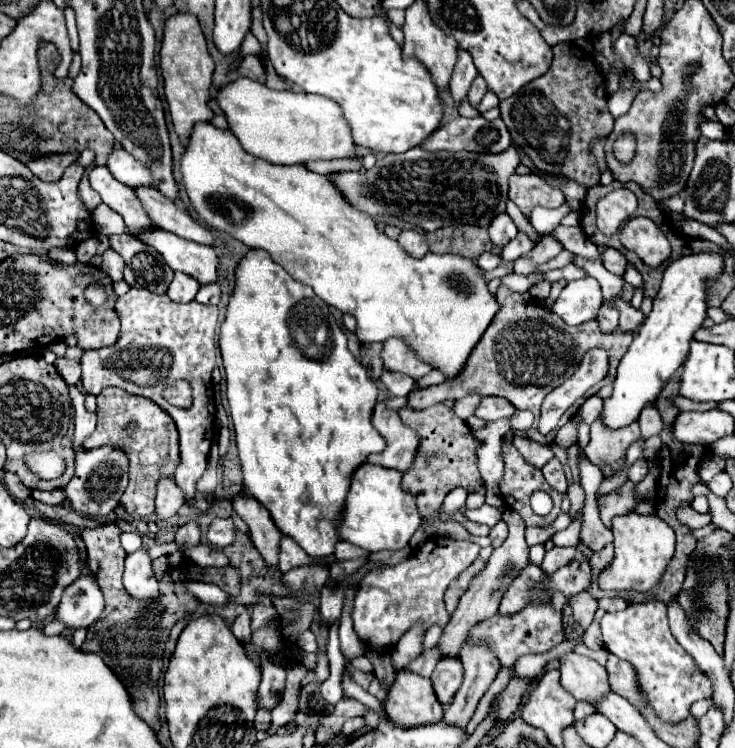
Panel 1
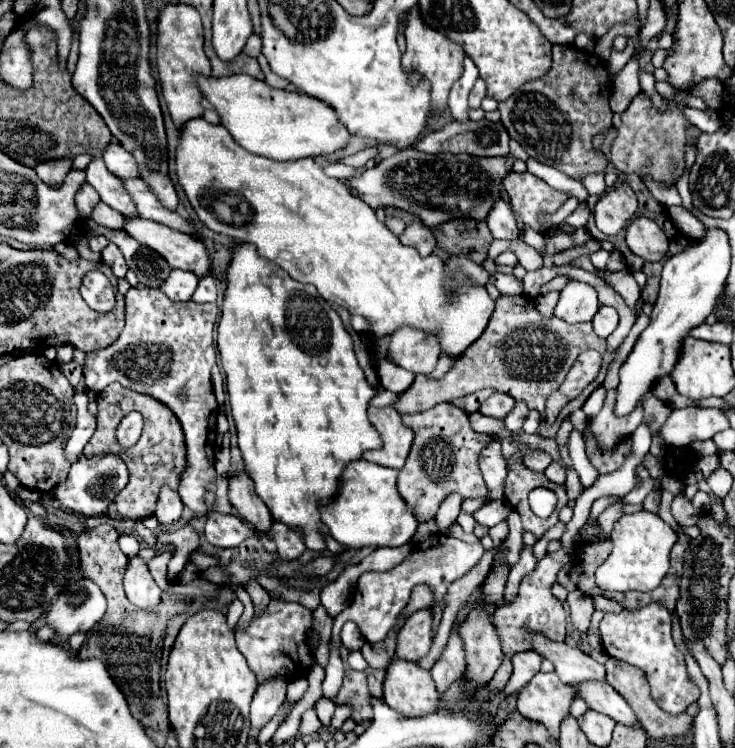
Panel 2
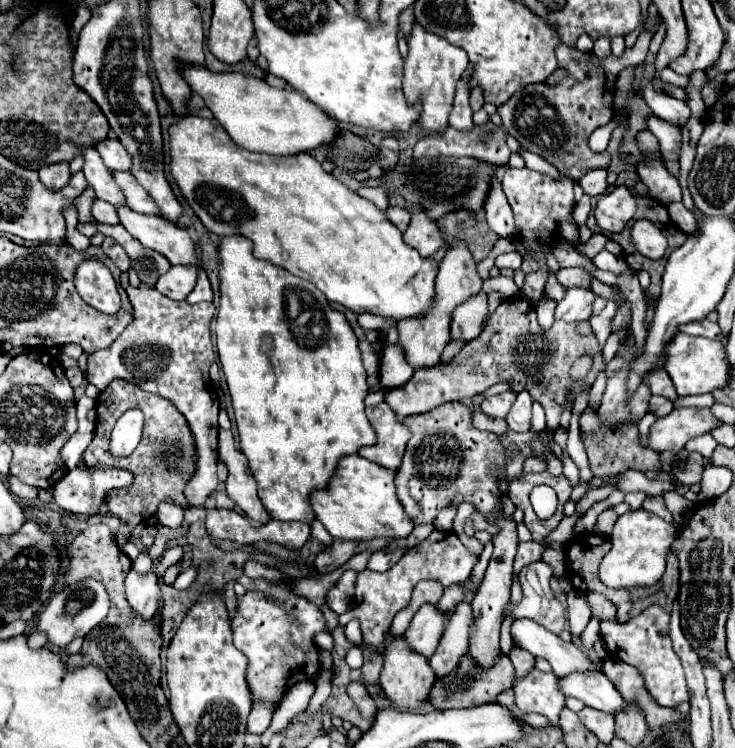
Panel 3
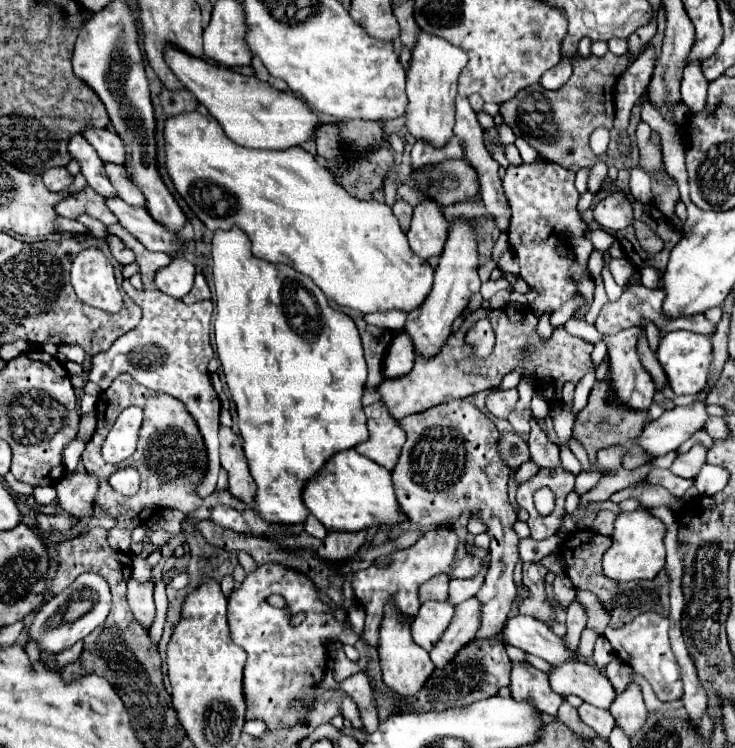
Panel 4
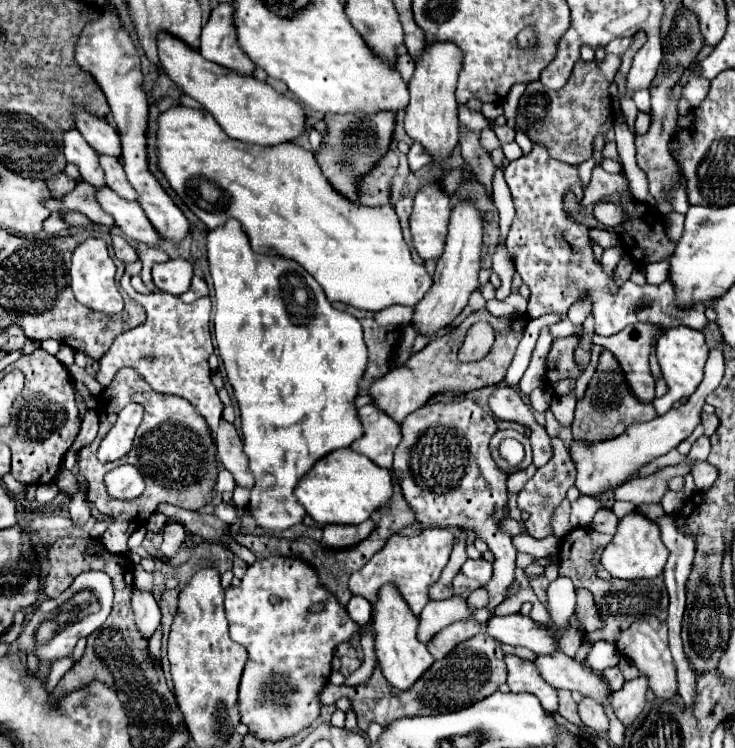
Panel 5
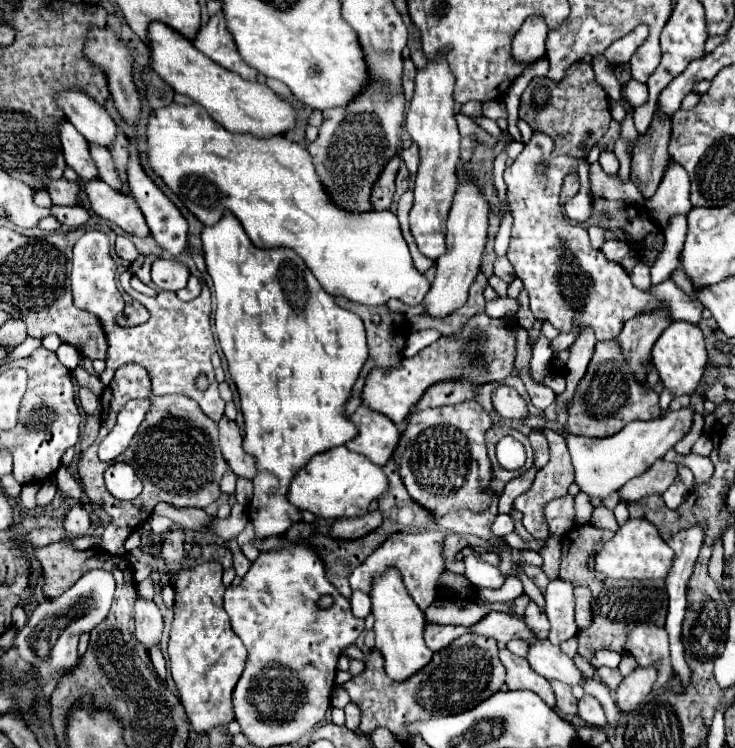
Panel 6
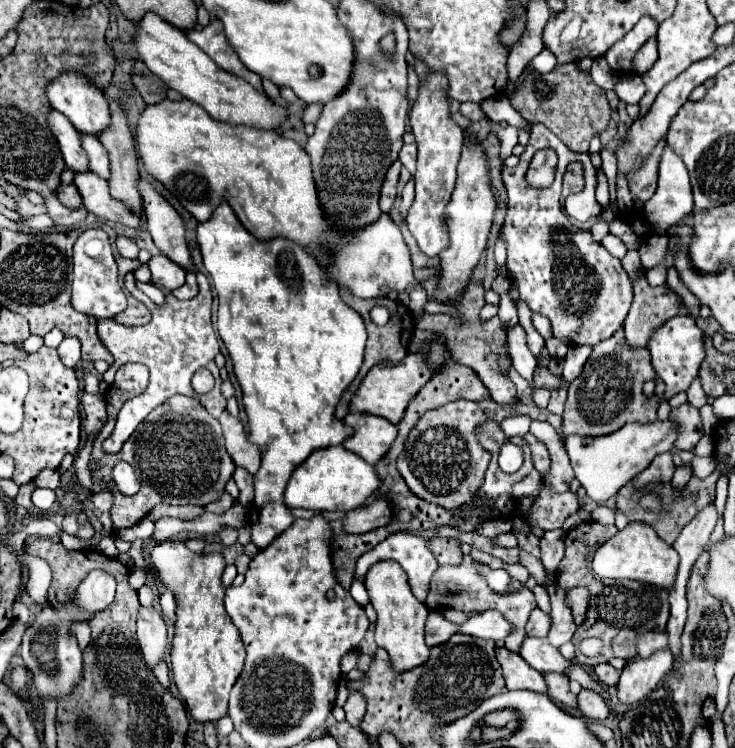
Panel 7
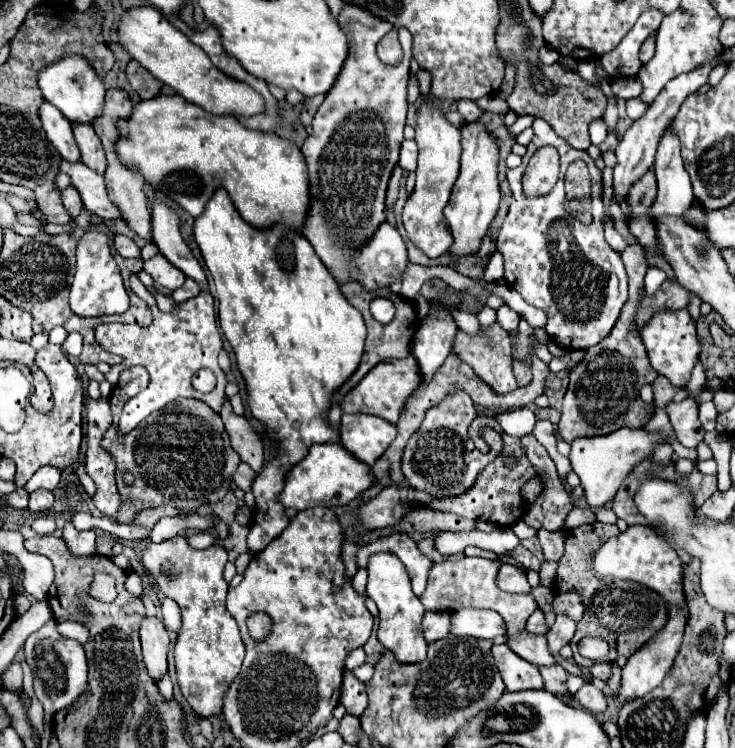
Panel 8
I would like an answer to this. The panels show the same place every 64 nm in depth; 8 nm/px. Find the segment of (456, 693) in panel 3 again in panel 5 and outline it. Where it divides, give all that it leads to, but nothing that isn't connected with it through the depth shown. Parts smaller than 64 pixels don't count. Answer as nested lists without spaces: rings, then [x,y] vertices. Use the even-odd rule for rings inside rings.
[[[480,632],[470,640],[458,644],[458,648],[454,648],[452,654],[448,654],[444,660],[434,662],[432,668],[408,692],[392,694],[392,686],[384,680],[380,666],[376,666],[366,686],[348,688],[348,686],[334,686],[328,682],[320,692],[322,694],[320,702],[334,704],[342,696],[350,698],[354,712],[358,716],[358,728],[366,732],[366,728],[372,722],[384,726],[390,724],[392,720],[398,720],[400,716],[424,716],[424,714],[440,714],[440,712],[466,708],[468,704],[488,698],[504,682],[506,682],[506,664],[504,664],[502,644],[496,638]]]

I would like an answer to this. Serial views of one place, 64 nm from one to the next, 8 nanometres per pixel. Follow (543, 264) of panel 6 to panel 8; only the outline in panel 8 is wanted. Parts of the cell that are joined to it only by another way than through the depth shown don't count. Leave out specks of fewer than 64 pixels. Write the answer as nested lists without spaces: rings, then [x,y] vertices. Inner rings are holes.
[[[540,118],[532,124],[534,138],[528,144],[528,152],[522,156],[522,164],[514,170],[506,170],[506,178],[512,190],[512,202],[508,216],[498,232],[496,246],[504,254],[504,278],[530,306],[540,308],[548,316],[546,332],[550,340],[558,342],[566,350],[582,350],[604,340],[628,300],[628,278],[620,254],[616,254],[604,240],[602,218],[594,216],[590,224],[582,224],[578,218],[566,212],[564,196],[564,172],[570,162],[582,158],[588,164],[592,192],[600,192],[600,170],[588,152],[574,150]],[[554,146],[560,154],[560,178],[550,194],[538,198],[526,198],[522,190],[522,174],[530,156],[542,148]]]

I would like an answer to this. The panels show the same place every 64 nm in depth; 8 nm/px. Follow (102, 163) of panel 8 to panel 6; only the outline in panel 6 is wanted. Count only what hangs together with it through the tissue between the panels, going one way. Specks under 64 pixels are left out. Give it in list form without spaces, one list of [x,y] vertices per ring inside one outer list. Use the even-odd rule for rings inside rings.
[[[94,144],[90,146],[90,152],[92,152],[92,158],[94,158],[96,166],[98,166],[100,180],[104,180],[106,184],[110,184],[110,188],[114,188],[118,192],[124,192],[124,182],[118,176],[118,170],[114,166],[112,154],[108,150],[104,150],[104,148],[94,148]]]

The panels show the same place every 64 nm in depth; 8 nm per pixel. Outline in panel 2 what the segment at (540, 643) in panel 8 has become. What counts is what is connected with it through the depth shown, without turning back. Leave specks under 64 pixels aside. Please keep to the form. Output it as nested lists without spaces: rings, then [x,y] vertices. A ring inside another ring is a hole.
[[[606,680],[604,684],[584,684],[584,688],[574,688],[574,692],[576,696],[584,698],[592,710],[610,716],[614,722],[630,728],[642,728],[634,710]]]

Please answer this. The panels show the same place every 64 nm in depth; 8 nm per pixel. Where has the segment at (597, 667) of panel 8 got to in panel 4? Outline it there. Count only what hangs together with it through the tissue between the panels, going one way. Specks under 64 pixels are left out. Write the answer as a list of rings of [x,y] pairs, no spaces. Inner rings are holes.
[[[614,658],[614,660],[604,668],[604,672],[606,672],[608,680],[612,682],[612,686],[616,688],[618,694],[624,692],[624,690],[634,682],[634,678],[632,678],[634,670],[632,670],[628,664],[624,664],[622,660],[618,660],[618,658]]]

